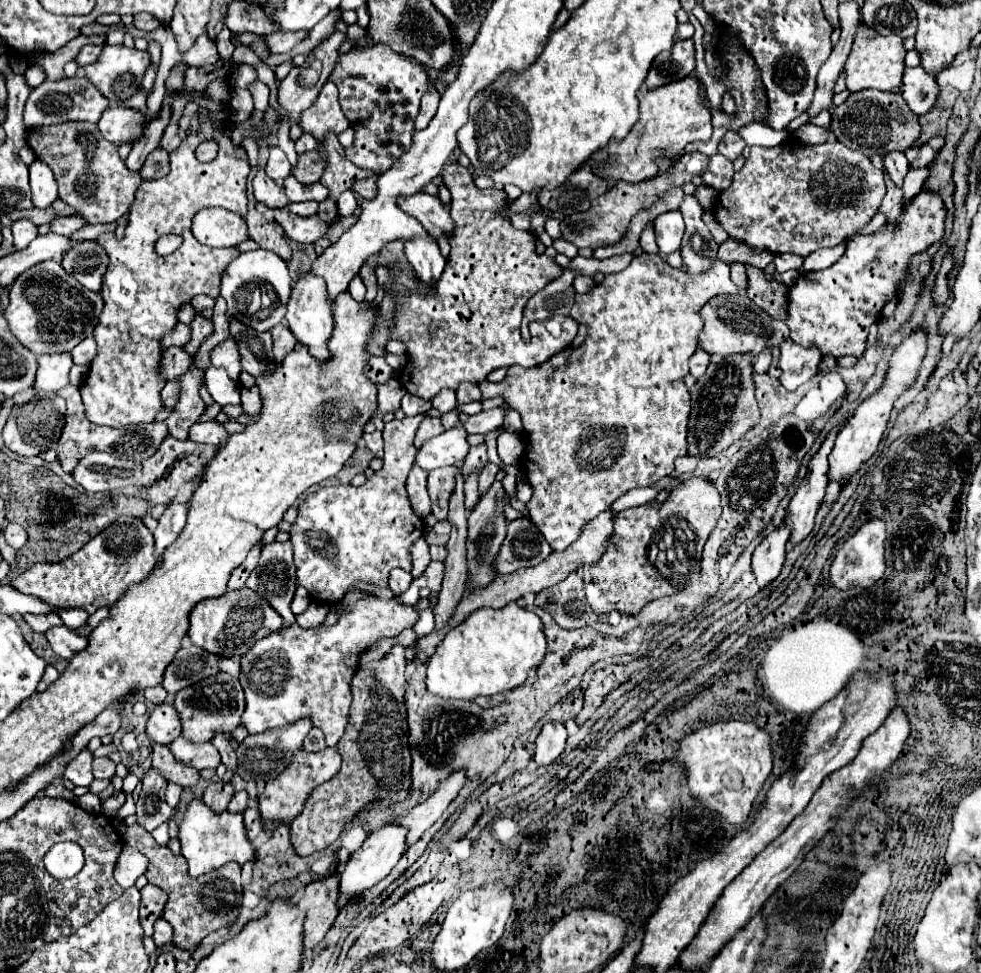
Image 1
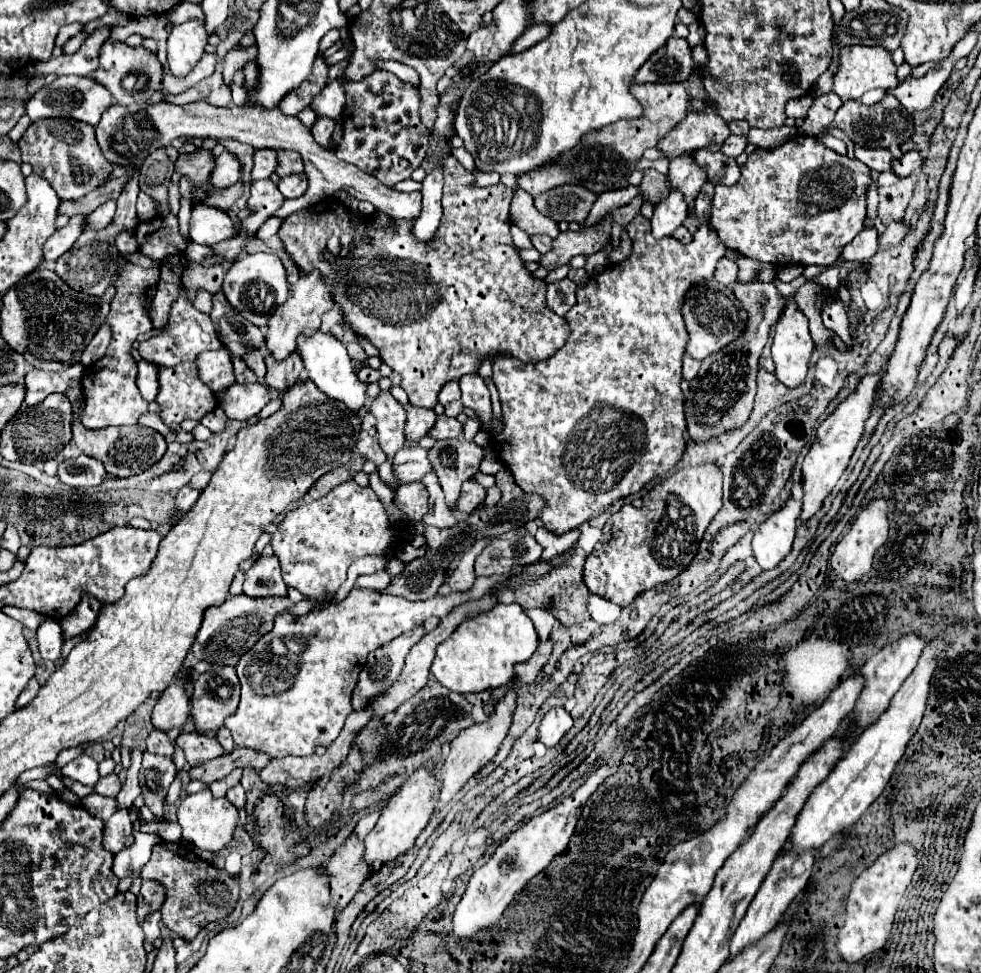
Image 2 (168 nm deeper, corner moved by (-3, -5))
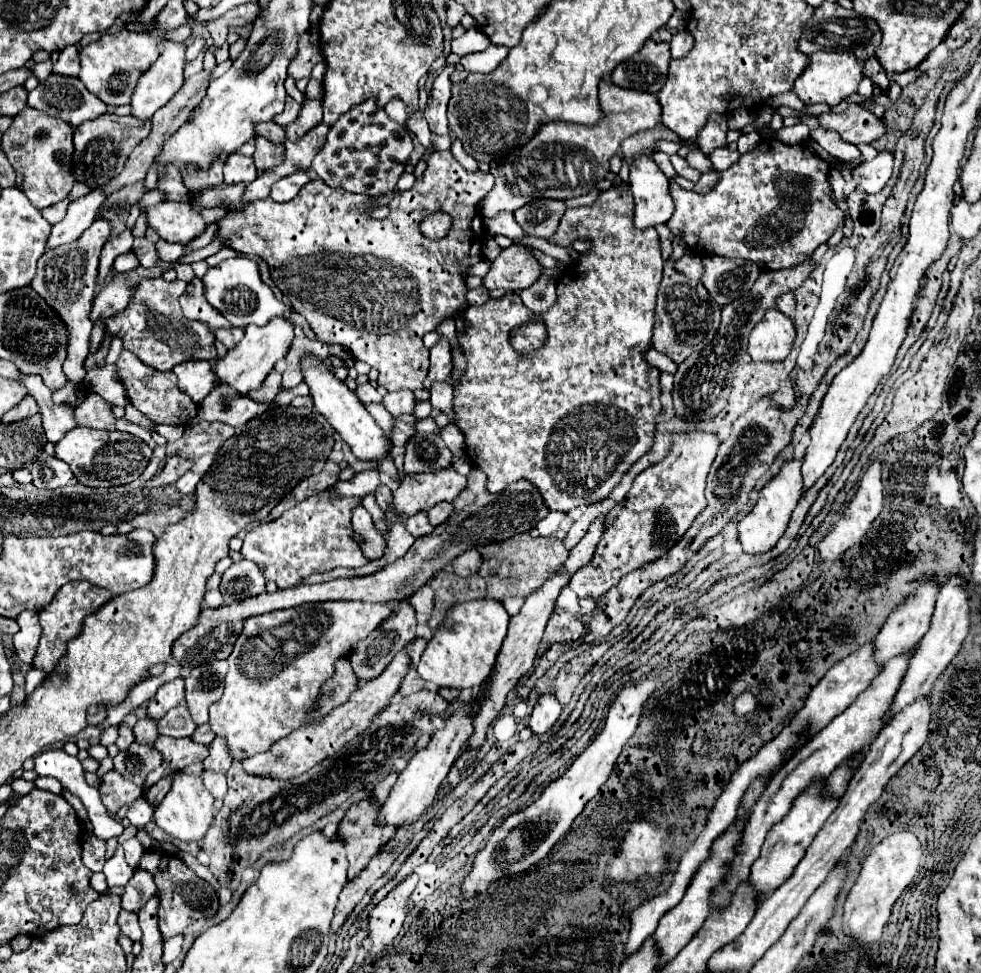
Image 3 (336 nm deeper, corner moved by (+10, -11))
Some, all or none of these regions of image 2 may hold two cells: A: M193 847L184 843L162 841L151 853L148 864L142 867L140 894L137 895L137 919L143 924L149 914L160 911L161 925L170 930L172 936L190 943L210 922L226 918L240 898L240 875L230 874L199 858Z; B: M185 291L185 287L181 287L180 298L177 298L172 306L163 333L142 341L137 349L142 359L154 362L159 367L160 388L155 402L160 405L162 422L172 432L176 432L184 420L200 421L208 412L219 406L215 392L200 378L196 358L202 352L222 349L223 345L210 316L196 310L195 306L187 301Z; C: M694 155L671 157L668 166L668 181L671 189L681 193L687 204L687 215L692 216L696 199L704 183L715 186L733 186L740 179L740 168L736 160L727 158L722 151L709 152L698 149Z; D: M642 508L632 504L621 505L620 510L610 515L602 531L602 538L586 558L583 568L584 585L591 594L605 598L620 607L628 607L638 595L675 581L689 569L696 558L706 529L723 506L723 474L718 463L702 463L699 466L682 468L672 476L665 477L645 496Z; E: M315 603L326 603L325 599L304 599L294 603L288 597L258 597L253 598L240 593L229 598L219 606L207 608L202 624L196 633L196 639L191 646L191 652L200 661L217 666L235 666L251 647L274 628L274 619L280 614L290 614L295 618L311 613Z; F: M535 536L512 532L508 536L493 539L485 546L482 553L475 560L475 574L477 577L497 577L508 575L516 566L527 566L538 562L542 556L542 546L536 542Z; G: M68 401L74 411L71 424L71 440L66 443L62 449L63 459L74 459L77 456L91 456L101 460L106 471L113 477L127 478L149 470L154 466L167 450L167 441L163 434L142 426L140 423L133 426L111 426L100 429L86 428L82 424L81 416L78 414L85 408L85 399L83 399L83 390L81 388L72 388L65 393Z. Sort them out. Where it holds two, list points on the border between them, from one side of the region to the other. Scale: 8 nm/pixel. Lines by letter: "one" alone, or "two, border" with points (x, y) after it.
A: two, border (142, 881), (157, 881), (165, 889), (165, 897), (161, 903), (160, 910)
B: two, border (195, 361), (184, 361), (173, 366), (158, 366)
C: two, border (693, 156), (694, 161), (707, 181)
D: one
E: one
F: one
G: one

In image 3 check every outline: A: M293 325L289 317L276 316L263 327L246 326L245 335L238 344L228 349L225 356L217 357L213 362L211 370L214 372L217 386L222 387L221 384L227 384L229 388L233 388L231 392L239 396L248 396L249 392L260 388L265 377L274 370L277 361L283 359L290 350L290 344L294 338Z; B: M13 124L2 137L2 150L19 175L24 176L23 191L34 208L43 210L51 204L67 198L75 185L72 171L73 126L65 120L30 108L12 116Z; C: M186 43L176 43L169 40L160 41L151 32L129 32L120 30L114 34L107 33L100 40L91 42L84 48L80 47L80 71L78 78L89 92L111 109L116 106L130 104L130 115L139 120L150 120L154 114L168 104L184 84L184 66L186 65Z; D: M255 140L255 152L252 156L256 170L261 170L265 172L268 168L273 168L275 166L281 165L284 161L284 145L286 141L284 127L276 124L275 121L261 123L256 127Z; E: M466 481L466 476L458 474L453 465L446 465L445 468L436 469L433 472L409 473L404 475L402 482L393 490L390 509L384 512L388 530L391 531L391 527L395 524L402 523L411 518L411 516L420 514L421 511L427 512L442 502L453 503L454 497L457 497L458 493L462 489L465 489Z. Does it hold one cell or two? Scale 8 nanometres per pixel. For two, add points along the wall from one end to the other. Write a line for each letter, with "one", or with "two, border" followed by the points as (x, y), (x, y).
A: one
B: one
C: two, border (161, 42), (160, 53), (137, 80), (130, 96), (130, 103)
D: two, border (256, 135), (262, 135), (282, 144)
E: one

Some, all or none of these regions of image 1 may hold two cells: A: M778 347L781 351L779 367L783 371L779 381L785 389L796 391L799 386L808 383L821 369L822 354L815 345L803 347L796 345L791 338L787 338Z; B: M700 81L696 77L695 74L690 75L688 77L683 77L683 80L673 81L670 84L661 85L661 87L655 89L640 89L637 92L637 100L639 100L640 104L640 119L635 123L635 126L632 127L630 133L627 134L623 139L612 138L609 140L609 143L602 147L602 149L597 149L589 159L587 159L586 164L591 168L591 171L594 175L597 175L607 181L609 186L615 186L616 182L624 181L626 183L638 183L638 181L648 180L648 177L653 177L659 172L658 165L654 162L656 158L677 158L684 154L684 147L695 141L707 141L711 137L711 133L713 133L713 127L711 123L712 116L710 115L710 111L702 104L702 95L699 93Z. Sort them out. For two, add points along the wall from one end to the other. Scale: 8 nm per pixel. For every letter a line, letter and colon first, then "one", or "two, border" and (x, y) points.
A: one
B: one

